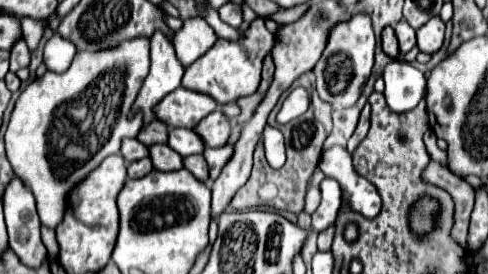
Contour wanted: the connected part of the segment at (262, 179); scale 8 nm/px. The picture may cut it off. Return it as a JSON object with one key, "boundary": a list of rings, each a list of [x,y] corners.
{"boundary":[[[311,71],[303,73],[297,79],[297,85],[303,85],[311,93],[311,107],[309,107],[309,111],[305,115],[289,121],[287,125],[281,125],[275,119],[275,115],[277,115],[277,111],[281,107],[281,103],[277,103],[277,107],[271,111],[271,117],[269,117],[269,125],[277,127],[285,135],[287,163],[281,169],[271,169],[265,157],[255,157],[249,181],[235,193],[235,197],[231,201],[231,207],[237,209],[237,211],[247,211],[247,209],[259,207],[259,205],[269,205],[269,207],[275,207],[279,211],[295,211],[295,213],[299,213],[303,209],[307,183],[309,183],[309,179],[311,179],[311,175],[313,175],[313,171],[315,171],[315,167],[317,167],[317,163],[321,159],[323,141],[331,133],[331,105],[317,97],[315,77],[313,77]]]}

